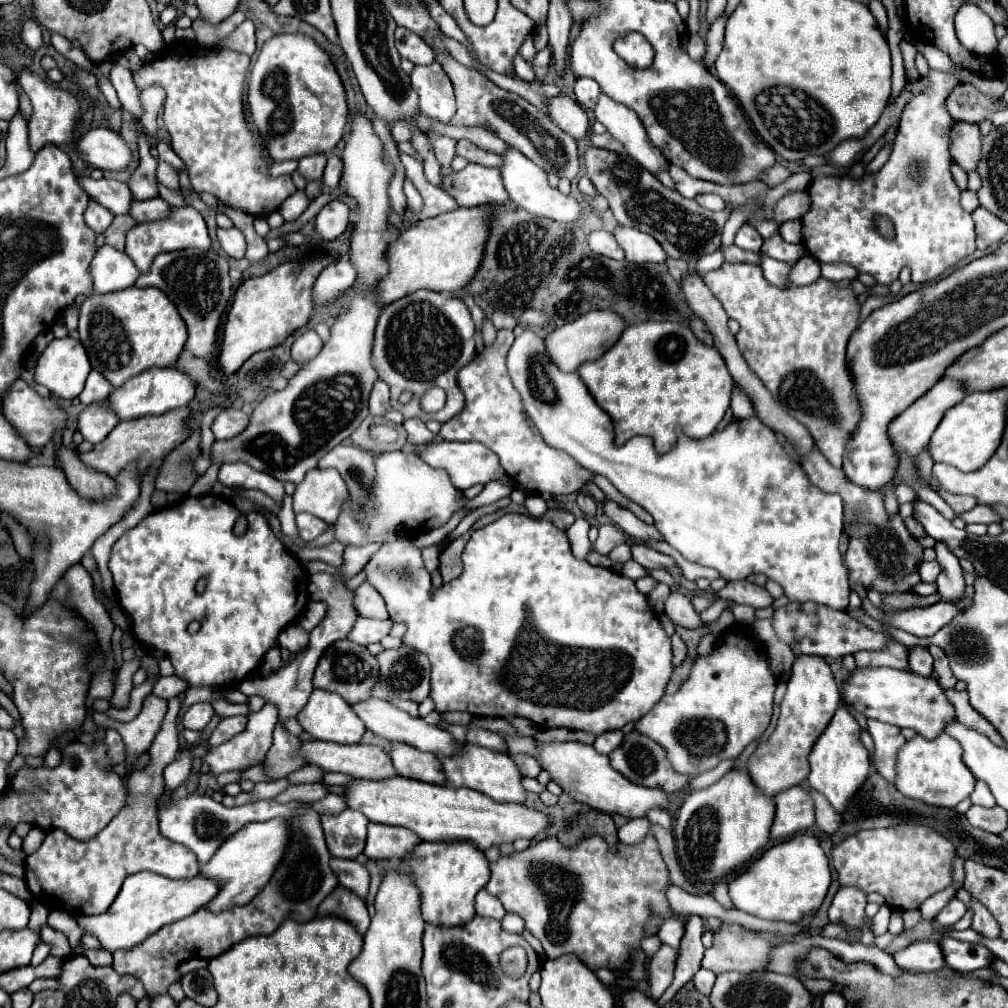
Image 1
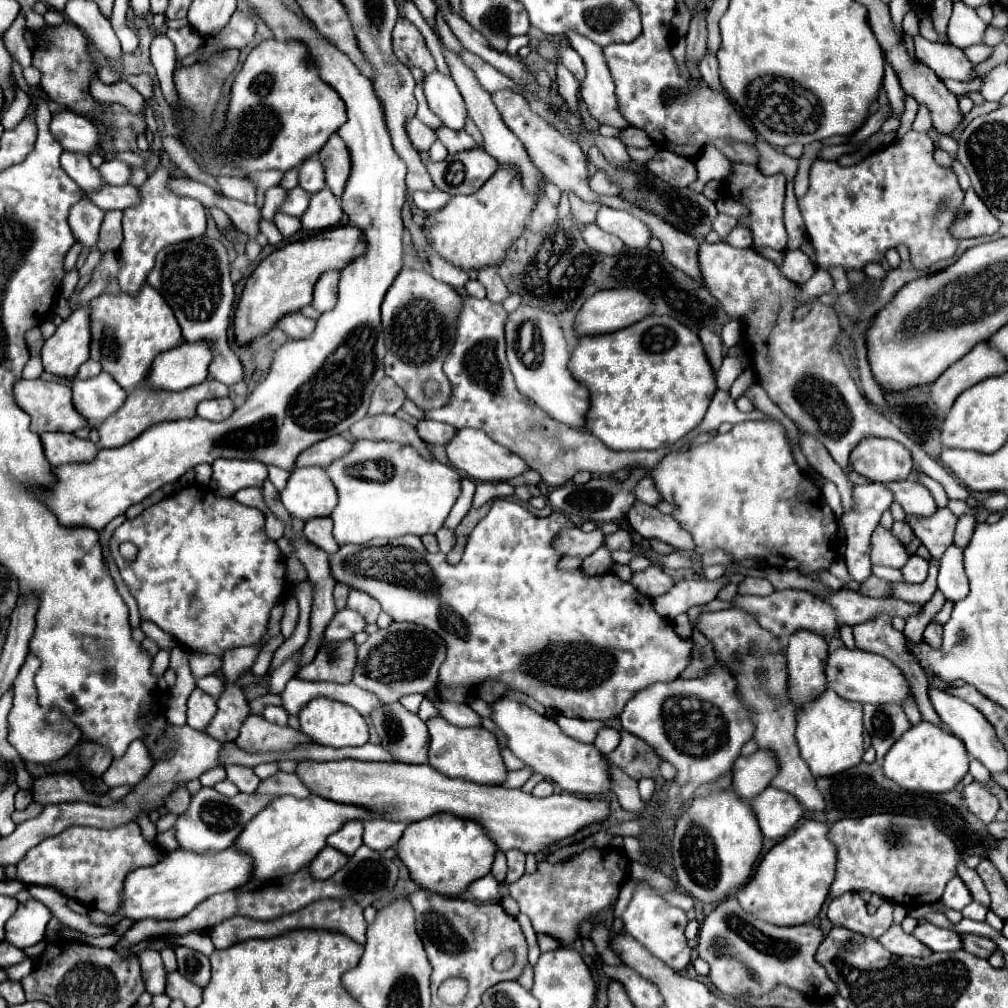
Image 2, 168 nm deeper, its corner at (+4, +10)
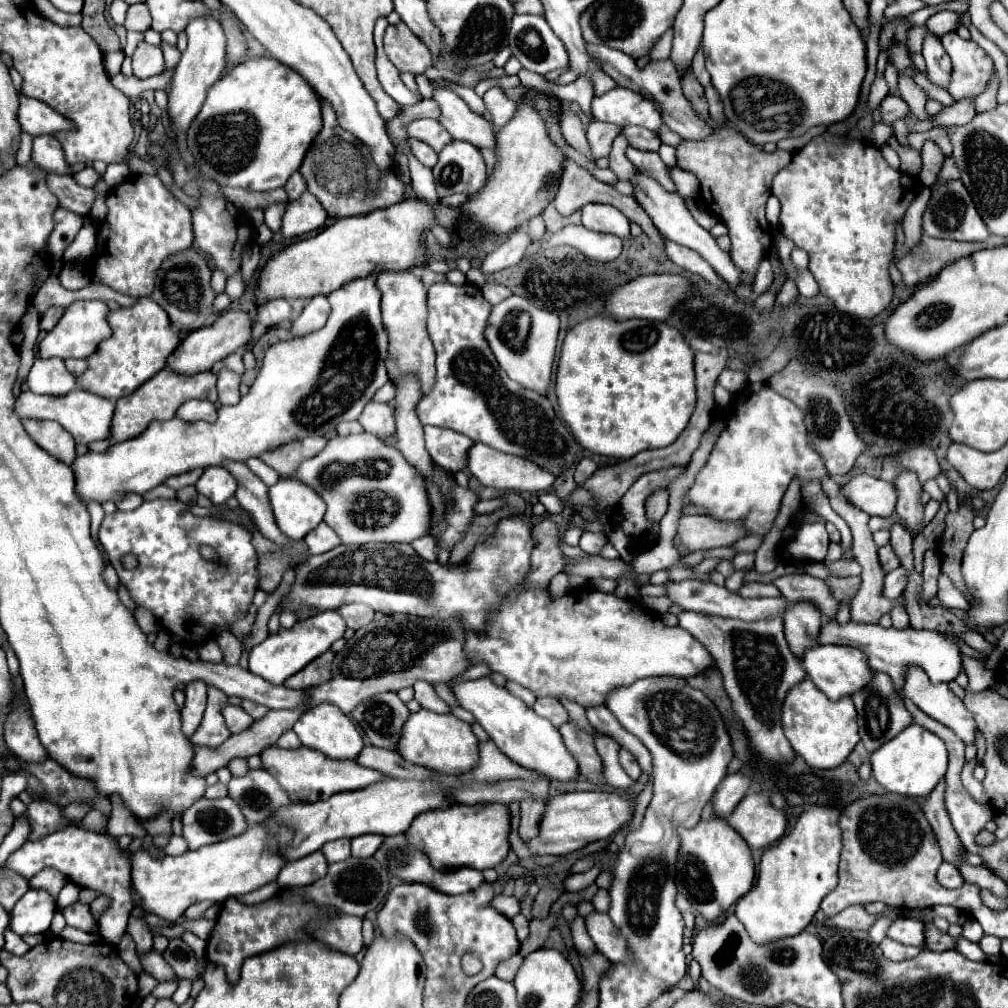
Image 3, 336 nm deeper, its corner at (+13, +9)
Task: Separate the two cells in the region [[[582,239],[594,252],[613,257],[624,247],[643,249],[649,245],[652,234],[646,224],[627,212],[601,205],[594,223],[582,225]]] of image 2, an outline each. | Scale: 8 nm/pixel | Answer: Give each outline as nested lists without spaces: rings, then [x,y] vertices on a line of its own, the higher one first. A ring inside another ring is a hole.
[[[601,205],[594,222],[608,234],[614,234],[623,240],[625,247],[643,249],[649,245],[652,234],[646,224],[627,212],[610,206]]]
[[[595,223],[582,225],[580,234],[585,244],[589,245],[589,248],[592,248],[594,252],[605,254],[605,256],[613,257],[620,254],[625,247],[625,243],[621,238],[601,230]]]

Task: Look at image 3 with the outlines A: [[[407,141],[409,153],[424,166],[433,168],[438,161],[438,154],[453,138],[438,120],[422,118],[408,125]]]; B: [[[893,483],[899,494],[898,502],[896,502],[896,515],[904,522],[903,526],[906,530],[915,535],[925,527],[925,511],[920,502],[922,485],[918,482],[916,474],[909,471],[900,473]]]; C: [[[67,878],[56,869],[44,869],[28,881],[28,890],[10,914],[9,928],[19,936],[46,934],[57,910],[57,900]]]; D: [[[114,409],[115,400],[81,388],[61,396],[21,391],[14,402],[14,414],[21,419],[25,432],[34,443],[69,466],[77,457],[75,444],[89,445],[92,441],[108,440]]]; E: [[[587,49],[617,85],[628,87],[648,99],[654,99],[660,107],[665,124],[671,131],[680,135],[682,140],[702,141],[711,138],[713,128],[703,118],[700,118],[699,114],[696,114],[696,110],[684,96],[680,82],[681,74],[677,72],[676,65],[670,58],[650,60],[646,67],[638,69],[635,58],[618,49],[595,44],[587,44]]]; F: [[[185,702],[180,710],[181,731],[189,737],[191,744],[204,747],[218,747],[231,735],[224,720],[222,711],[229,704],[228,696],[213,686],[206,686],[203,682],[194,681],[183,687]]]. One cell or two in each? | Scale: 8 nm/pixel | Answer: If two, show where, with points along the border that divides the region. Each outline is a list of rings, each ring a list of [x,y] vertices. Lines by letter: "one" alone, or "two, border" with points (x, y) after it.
A: two, border (407, 138), (415, 137), (423, 140), (437, 154)
B: one
C: two, border (28, 889), (45, 890), (55, 899)
D: two, border (21, 420), (27, 418), (55, 420), (71, 436), (75, 443)
E: one
F: two, border (207, 686), (206, 705), (201, 721), (189, 738)

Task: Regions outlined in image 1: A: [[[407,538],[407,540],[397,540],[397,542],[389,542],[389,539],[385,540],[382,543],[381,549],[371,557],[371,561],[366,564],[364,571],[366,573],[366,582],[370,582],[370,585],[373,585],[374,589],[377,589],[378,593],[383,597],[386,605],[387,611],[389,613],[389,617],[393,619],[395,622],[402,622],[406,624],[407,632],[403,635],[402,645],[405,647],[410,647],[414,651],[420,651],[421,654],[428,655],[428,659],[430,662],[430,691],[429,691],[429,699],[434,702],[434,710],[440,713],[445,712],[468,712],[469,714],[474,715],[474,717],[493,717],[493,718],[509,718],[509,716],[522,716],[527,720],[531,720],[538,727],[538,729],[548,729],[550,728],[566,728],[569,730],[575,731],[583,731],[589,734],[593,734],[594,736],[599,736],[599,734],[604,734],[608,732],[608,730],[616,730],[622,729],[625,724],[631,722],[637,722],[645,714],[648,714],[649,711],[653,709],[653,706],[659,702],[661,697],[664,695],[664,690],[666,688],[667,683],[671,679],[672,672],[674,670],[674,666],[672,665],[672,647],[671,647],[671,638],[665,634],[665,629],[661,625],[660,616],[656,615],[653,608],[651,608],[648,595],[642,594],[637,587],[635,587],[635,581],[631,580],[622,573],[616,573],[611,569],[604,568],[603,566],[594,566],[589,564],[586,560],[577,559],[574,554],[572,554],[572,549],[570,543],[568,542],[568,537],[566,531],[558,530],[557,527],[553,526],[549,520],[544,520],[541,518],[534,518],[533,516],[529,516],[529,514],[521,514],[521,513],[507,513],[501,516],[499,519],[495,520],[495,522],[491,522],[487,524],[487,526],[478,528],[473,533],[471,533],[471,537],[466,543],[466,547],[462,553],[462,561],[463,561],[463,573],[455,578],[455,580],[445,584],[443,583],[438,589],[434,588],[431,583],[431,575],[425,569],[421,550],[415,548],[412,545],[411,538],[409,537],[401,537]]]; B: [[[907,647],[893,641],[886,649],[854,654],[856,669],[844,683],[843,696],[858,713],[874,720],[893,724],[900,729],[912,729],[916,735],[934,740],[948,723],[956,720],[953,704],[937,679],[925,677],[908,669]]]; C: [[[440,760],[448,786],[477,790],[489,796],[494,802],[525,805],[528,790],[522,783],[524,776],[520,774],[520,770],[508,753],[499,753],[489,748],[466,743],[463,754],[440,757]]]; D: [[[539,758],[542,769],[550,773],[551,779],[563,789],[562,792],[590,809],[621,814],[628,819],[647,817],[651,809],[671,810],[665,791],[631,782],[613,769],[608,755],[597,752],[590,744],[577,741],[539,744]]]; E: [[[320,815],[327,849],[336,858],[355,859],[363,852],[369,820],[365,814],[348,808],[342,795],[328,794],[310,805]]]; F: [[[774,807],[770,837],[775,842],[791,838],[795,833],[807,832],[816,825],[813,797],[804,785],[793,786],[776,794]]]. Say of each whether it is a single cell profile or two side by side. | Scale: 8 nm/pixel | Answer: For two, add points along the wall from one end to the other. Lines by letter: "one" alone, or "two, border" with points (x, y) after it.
A: one
B: two, border (856, 669), (870, 666), (908, 669)
C: one
D: one
E: two, border (347, 808), (339, 813), (323, 812), (320, 815)
F: one

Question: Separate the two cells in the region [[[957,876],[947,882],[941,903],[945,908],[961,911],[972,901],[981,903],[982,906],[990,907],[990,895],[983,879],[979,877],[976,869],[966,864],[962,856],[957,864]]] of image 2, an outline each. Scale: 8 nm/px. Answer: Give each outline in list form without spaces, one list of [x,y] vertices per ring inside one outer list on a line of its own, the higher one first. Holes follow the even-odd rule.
[[[962,856],[959,858],[957,864],[957,874],[965,883],[965,887],[970,891],[973,901],[981,903],[982,906],[990,907],[990,895],[988,894],[987,887],[983,883],[983,879],[979,877],[976,869],[970,868],[966,864],[966,859]]]
[[[959,875],[951,878],[946,884],[941,903],[945,908],[961,911],[973,901],[970,891],[965,887],[965,883]]]

